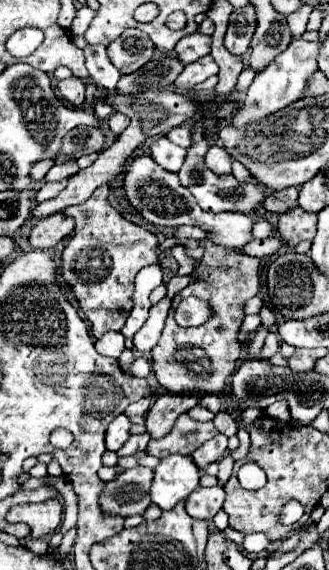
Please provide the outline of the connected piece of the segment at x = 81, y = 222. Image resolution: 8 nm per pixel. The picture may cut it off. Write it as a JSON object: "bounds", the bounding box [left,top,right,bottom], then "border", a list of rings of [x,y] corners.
{"bounds":[62,187,156,339],"border":[[[98,187],[84,205],[62,209],[76,221],[74,235],[68,241],[62,255],[62,277],[72,285],[72,291],[92,323],[92,335],[100,339],[106,331],[120,331],[134,306],[130,297],[134,291],[136,273],[154,263],[156,235],[142,229],[140,225],[124,219],[108,201],[110,187]]]}

